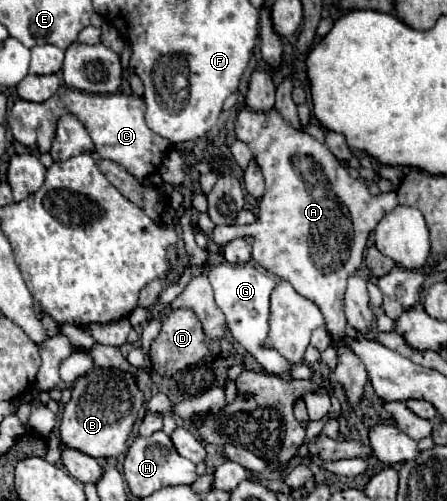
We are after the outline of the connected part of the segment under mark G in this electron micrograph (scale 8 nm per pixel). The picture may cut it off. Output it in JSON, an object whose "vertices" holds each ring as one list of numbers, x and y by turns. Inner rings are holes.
{"vertices":[[253,260,237,265,237,267,231,267,227,263,207,265,205,273,207,273,207,277,213,285,215,301,217,301,219,309,223,311,223,315,227,319,227,327,231,331,231,337,237,343,241,343,259,361,259,365,267,373,287,379,287,373,291,369,289,361,283,359,277,351,265,347,265,339,267,339,267,333,269,333,269,295,281,279,269,273,269,271,265,271]]}

